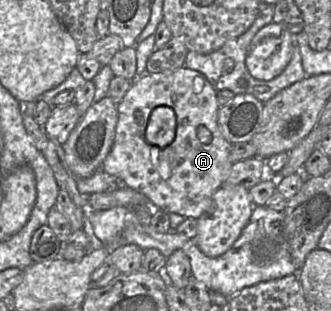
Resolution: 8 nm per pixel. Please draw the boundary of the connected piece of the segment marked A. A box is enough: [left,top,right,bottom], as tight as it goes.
[101,66,233,219]

